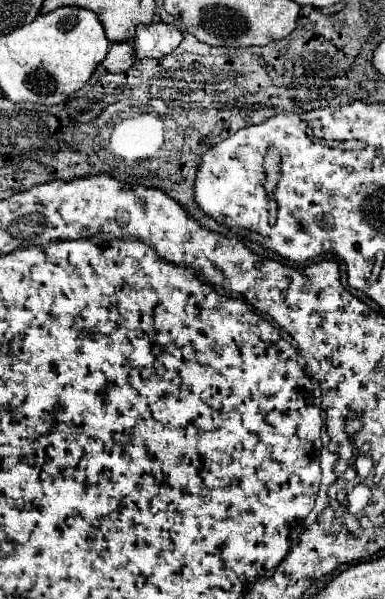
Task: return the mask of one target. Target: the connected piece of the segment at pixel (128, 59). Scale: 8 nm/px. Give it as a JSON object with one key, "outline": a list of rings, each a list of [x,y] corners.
{"outline":[[[120,42],[120,44],[110,44],[110,50],[106,54],[106,58],[102,60],[102,66],[116,74],[116,72],[126,72],[132,64],[134,64],[136,56],[134,56],[134,48],[128,42]]]}

